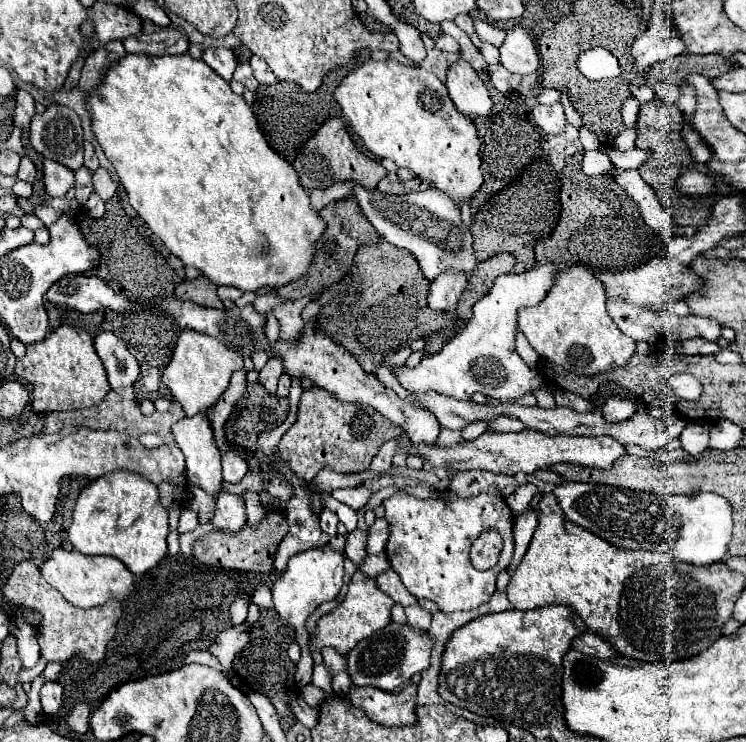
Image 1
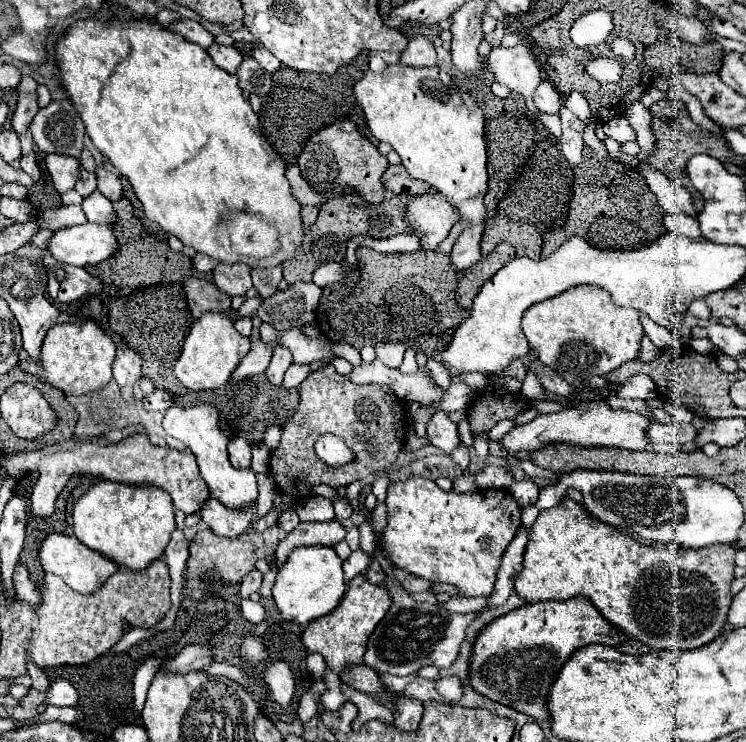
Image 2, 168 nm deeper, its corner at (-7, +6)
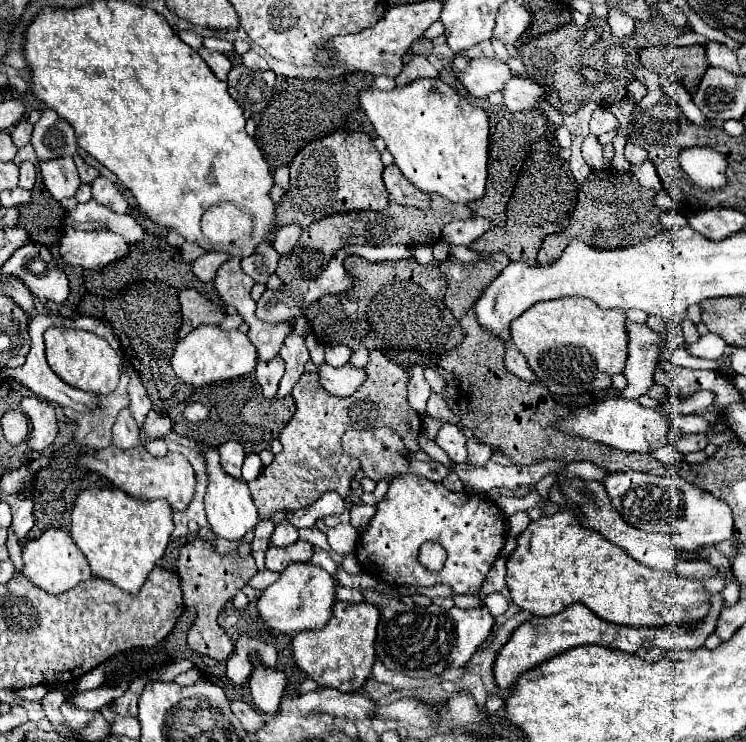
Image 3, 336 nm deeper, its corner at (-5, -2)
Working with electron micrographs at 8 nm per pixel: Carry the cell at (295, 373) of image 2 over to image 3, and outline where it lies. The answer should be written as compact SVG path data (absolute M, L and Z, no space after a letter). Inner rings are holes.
M291 333L279 355L285 359L285 375L279 383L279 391L277 391L277 397L285 397L291 393L293 385L299 381L299 377L305 373L305 363L309 361L309 351L305 347L305 337L303 335L297 335L297 333Z

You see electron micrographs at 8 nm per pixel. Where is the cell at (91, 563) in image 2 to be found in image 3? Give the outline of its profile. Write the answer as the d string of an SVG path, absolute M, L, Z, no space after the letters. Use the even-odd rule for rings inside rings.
M49 529L39 539L29 541L23 549L23 561L25 561L23 575L33 585L37 585L49 593L55 593L55 595L65 593L65 591L73 589L75 585L79 585L81 581L87 581L93 577L85 555L77 549L71 535L61 531L61 529Z

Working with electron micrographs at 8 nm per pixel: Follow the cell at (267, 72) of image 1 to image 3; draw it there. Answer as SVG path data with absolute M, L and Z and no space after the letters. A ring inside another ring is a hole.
M247 51L247 53L243 55L243 63L245 63L247 67L251 67L251 69L261 69L261 71L267 71L267 69L269 69L269 63L265 61L265 57L261 57L261 55L255 53L255 51Z

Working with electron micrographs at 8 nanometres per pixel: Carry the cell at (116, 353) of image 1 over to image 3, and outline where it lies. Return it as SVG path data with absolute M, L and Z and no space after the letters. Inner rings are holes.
M129 407L121 409L115 425L113 425L113 443L119 449L129 449L139 445L139 427L129 411Z

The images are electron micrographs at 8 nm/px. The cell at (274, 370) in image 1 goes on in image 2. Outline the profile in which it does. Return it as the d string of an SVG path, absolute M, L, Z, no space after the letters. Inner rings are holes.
M277 345L275 351L273 351L273 359L271 359L271 363L269 363L267 371L265 371L269 383L271 383L271 385L281 385L283 375L285 375L285 371L289 369L291 363L293 363L291 351L289 351L287 347L283 347L283 345Z

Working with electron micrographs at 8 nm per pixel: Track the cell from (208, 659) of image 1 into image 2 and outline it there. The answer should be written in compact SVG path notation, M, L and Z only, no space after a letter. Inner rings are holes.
M147 659L137 671L135 671L135 685L133 685L133 711L135 715L141 715L141 709L145 705L145 693L147 693L147 687L157 671L157 665L161 665L163 659Z

